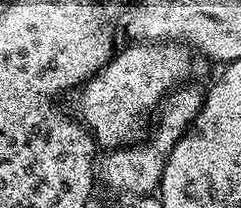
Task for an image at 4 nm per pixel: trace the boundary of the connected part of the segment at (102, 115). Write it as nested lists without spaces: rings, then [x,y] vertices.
[[[154,41],[134,43],[130,49],[117,52],[98,72],[71,94],[71,112],[77,121],[92,134],[93,138],[104,147],[127,147],[139,142],[145,136],[144,120],[148,112],[155,110],[165,95],[171,93],[177,85],[183,85],[192,73],[193,50],[187,45]]]

